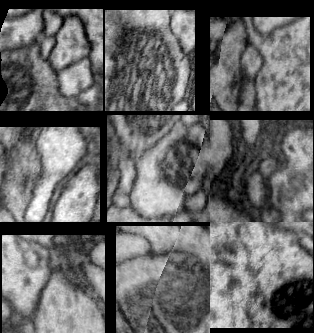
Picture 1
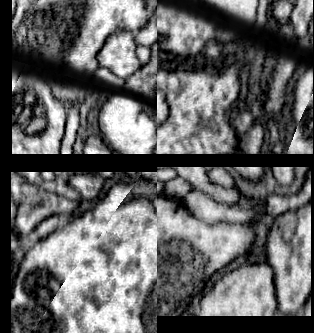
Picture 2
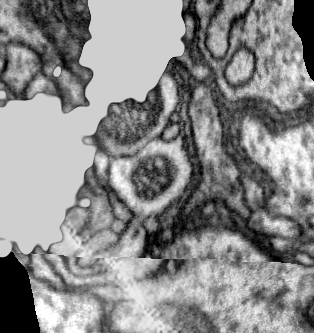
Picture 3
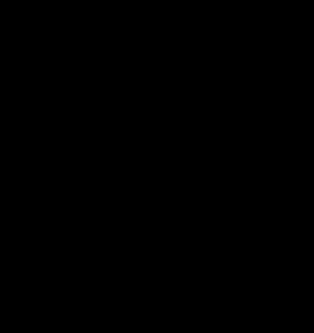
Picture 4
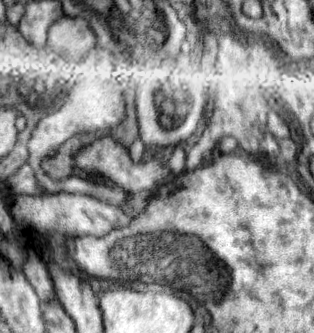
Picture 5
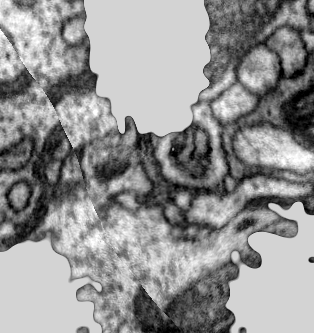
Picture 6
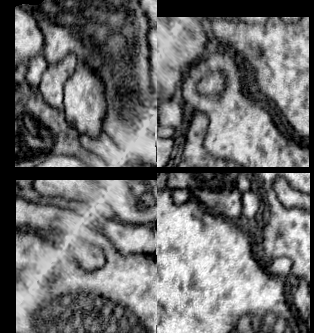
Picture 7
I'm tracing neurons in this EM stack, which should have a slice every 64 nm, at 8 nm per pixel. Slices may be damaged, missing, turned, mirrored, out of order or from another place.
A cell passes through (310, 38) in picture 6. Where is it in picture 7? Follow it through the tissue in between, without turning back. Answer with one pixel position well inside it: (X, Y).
(38, 66)

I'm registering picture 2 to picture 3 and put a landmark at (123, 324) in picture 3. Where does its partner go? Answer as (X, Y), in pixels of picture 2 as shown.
(255, 250)

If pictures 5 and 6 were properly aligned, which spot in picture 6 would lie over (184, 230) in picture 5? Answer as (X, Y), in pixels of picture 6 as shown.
(182, 287)

